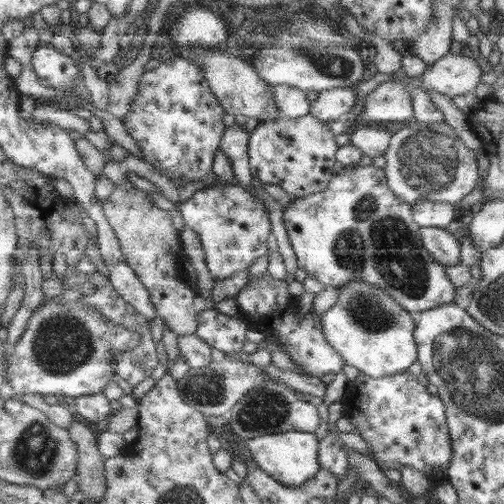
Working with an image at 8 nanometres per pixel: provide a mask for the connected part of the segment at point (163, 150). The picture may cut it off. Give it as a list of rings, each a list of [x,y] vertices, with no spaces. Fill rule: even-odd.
[[[167,58],[157,68],[143,72],[139,85],[131,111],[123,116],[121,122],[143,153],[144,161],[169,181],[179,182],[181,178],[185,178],[188,182],[199,182],[211,175],[215,154],[221,150],[222,137],[228,129],[225,124],[227,111],[219,97],[213,93],[201,65],[189,58]]]

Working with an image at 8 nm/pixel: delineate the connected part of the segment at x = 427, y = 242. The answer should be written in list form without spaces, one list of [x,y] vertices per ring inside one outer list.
[[[431,226],[423,227],[420,232],[422,232],[422,244],[435,255],[435,259],[439,263],[448,267],[463,263],[461,258],[462,241],[456,228],[443,229]]]

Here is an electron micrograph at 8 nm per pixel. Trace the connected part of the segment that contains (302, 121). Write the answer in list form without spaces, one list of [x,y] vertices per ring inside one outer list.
[[[311,113],[301,118],[283,116],[259,122],[249,142],[250,170],[263,184],[283,188],[293,197],[305,197],[324,192],[334,178],[339,146],[327,122]]]

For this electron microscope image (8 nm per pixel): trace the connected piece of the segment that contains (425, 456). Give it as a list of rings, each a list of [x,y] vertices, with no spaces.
[[[409,371],[373,378],[371,375],[361,373],[355,380],[347,382],[342,396],[344,413],[355,426],[355,433],[360,434],[369,442],[373,459],[381,468],[397,469],[400,471],[409,465],[417,469],[434,483],[444,482],[448,478],[448,470],[453,456],[452,437],[450,426],[447,423],[446,406],[440,395],[433,395]]]

